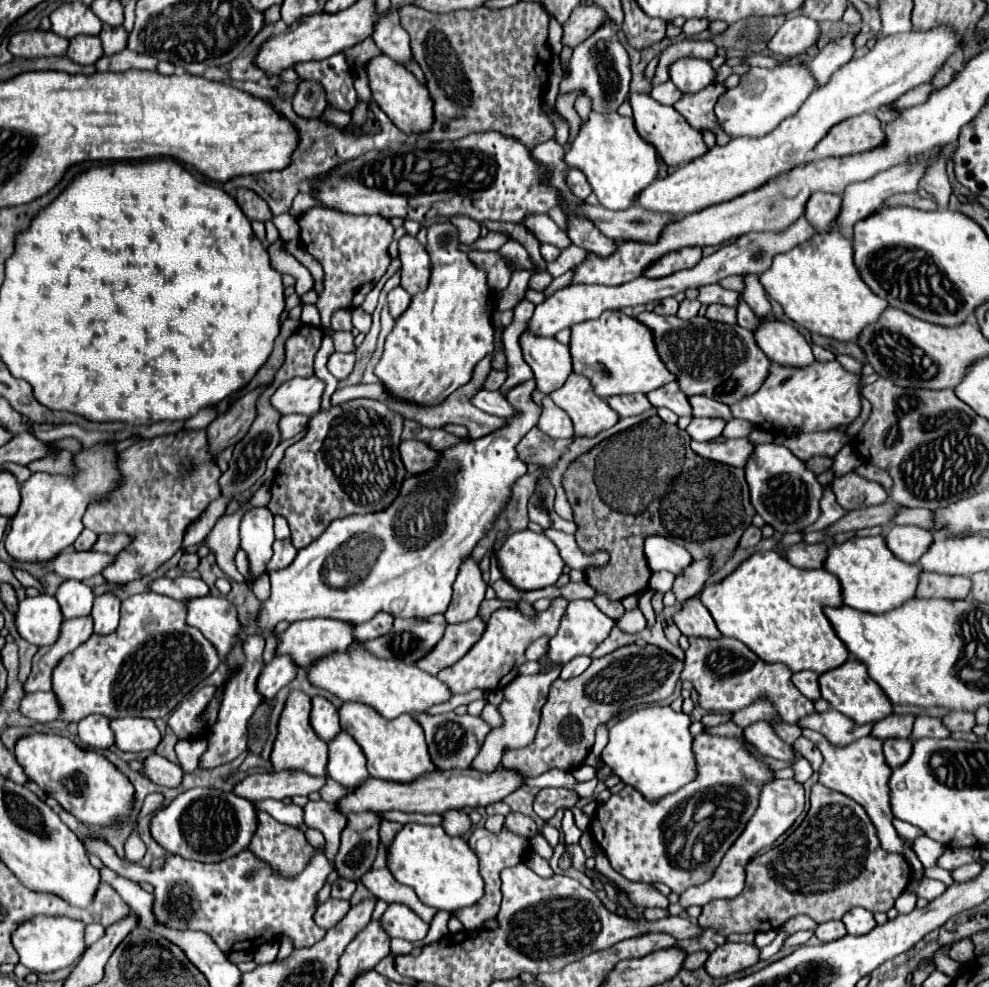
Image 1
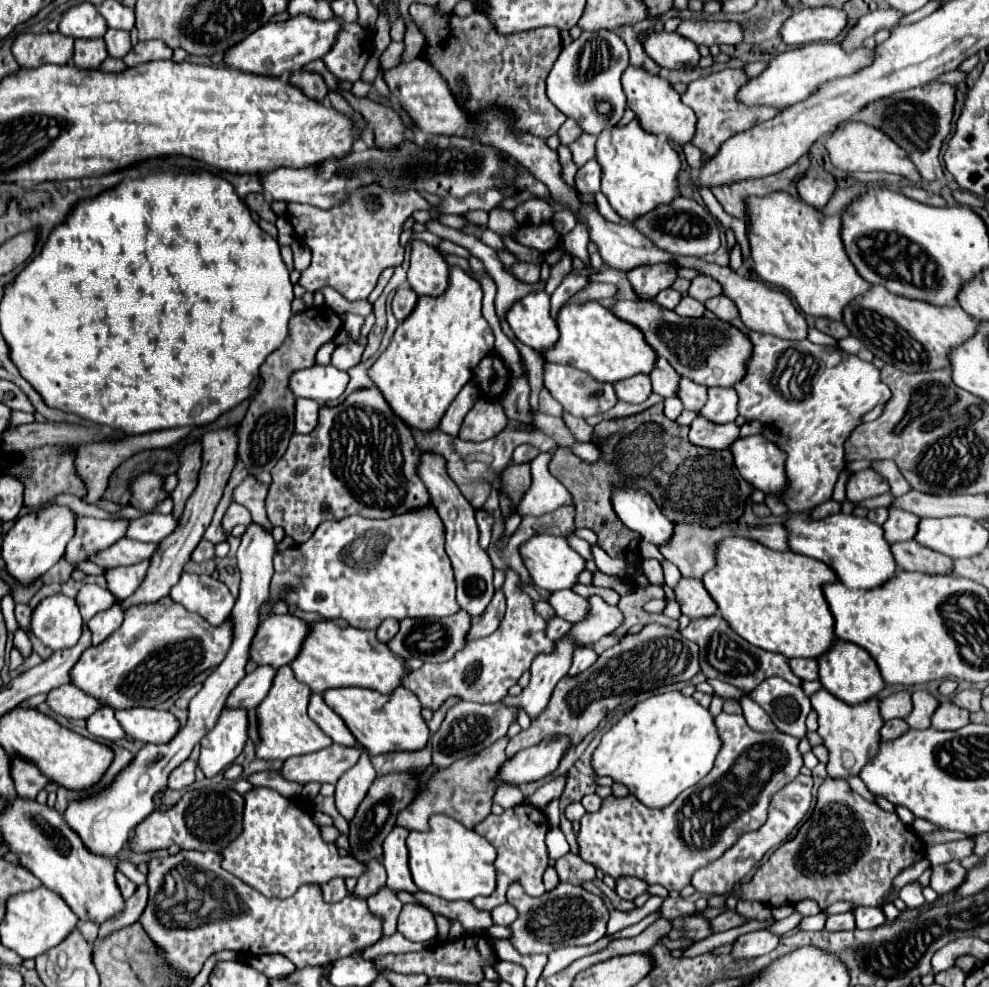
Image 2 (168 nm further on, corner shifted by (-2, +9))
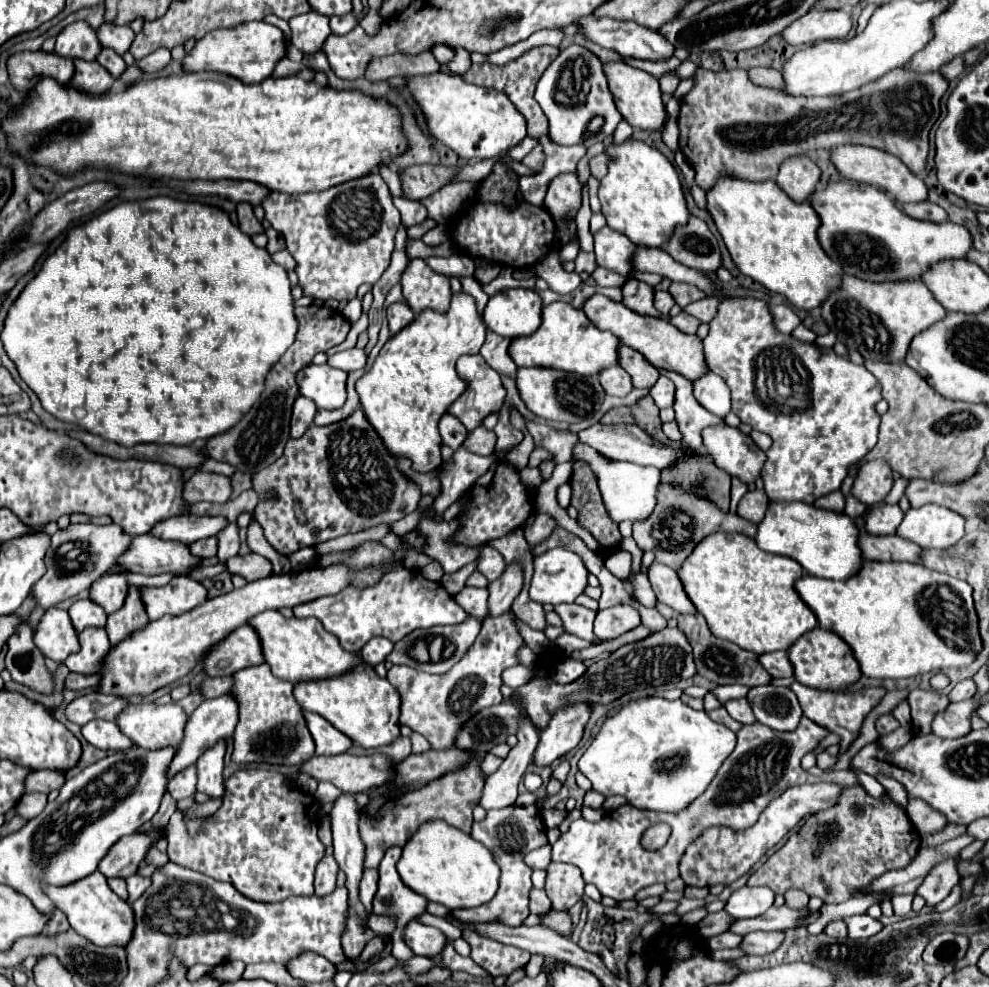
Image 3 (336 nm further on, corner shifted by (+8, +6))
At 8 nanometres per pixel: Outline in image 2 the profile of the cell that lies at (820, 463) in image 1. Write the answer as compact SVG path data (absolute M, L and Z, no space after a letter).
M733 320L731 324L749 334L753 342L747 376L735 386L739 414L791 436L789 444L783 446L787 452L785 472L793 492L787 506L789 510L811 510L831 498L839 472L845 468L843 444L851 430L861 424L865 412L887 402L891 392L871 362L863 362L841 348L817 346L809 340L779 340L747 330L741 320Z

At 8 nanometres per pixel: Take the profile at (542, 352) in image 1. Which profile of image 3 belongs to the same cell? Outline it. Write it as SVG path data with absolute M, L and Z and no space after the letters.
M503 289L489 297L483 323L501 337L531 335L541 325L541 297L531 289Z

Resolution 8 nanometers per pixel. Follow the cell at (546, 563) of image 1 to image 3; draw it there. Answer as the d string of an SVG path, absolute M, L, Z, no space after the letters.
M555 547L543 555L537 555L533 559L533 565L535 565L535 573L533 573L533 579L531 579L531 587L529 587L529 597L541 605L545 603L551 603L551 605L559 605L559 603L573 603L583 591L585 587L589 585L587 583L587 577L589 577L589 571L585 569L581 557L573 551L567 551L567 549L561 549L561 547Z

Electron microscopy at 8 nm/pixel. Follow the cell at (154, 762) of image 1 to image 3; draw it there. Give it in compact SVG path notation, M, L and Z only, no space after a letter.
M191 765L167 783L167 791L175 801L179 801L179 799L191 797L197 791L195 785L197 785L197 771L195 771L195 765Z

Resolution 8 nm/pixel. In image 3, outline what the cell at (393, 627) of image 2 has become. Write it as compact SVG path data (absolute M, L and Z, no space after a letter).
M373 637L363 649L361 649L361 659L365 659L365 663L369 665L377 665L383 663L385 657L391 653L393 643L385 637Z

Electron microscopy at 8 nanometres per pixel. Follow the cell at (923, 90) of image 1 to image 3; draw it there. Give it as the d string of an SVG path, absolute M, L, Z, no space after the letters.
M957 57L957 59L949 61L945 67L941 67L941 75L945 75L945 79L951 81L951 79L959 77L963 73L963 69L965 69L965 61L963 61L963 57Z

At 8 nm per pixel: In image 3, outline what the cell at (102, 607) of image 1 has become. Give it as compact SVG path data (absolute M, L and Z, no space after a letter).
M85 629L79 633L81 649L79 653L73 653L67 657L65 665L71 673L83 673L83 675L95 675L103 669L103 659L107 657L111 645L107 639L105 629Z

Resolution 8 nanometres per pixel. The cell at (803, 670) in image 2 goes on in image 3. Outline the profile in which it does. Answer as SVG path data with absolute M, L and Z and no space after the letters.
M775 651L769 655L759 655L759 661L771 677L793 677L793 667L787 659L787 651Z

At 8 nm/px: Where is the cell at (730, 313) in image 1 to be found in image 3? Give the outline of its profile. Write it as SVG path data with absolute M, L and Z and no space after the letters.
M705 297L705 299L699 299L699 301L691 303L691 305L687 305L685 311L689 315L697 317L703 323L711 323L711 319L717 313L717 305L719 305L719 299L717 297Z

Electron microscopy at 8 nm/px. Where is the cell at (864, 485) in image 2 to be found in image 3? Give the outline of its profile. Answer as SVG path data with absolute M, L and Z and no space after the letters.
M875 459L861 467L853 485L853 495L861 503L871 505L883 501L889 495L891 487L893 487L893 469L883 459Z

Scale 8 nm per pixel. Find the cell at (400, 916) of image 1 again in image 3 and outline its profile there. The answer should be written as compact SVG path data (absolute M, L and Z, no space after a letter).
M419 921L409 923L403 933L405 933L405 941L413 949L413 953L421 955L421 957L441 955L445 949L445 943L447 943L447 937L439 929L423 925Z

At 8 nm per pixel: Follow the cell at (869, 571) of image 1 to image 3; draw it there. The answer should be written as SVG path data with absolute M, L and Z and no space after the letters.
M769 503L763 521L757 523L755 541L757 537L763 551L791 557L805 573L815 577L843 581L861 567L861 549L857 545L859 531L845 513L819 509L807 503Z

